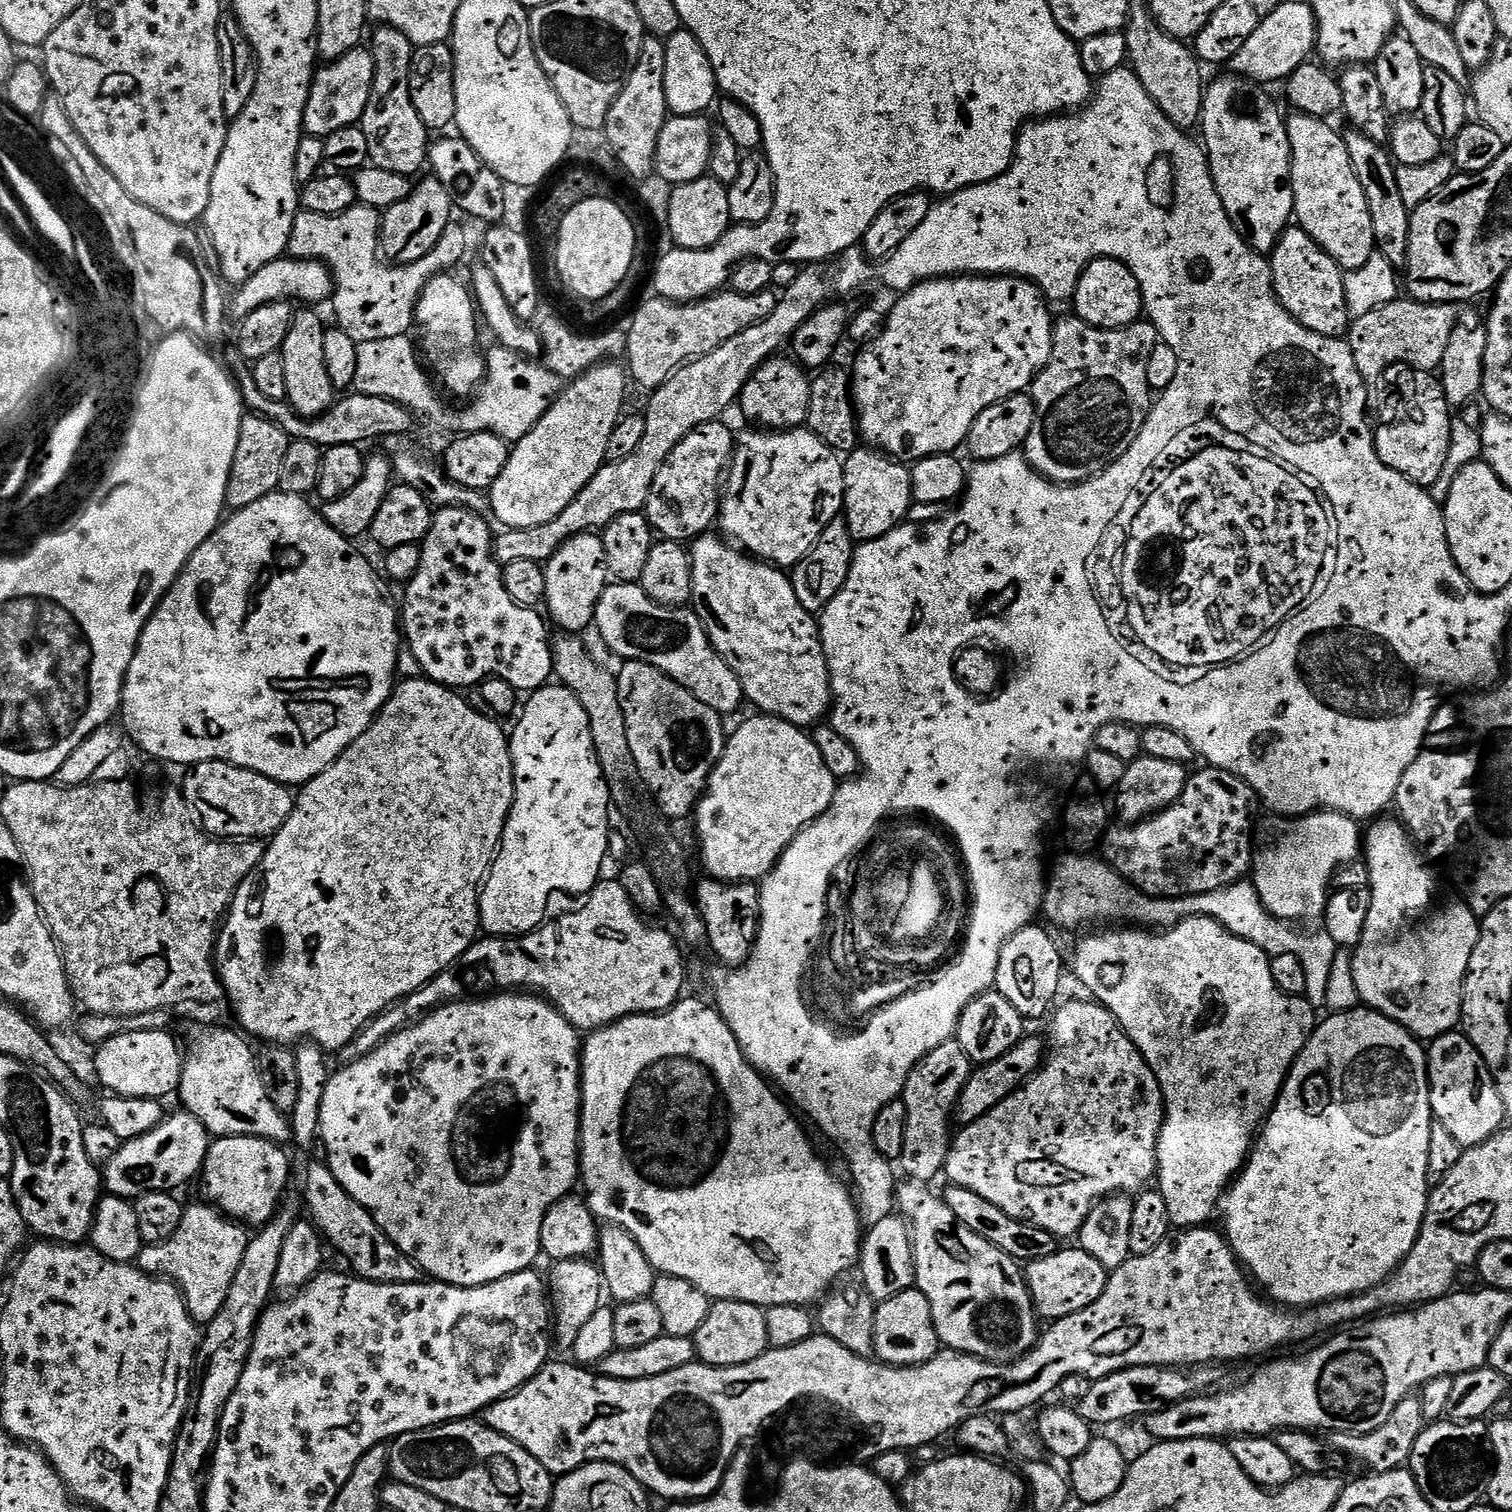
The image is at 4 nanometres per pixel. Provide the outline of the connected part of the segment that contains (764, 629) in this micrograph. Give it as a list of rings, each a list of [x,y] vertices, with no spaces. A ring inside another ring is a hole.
[[[712,535],[697,536],[690,544],[690,607],[698,614],[710,638],[712,649],[728,663],[730,670],[734,670],[747,703],[757,704],[761,713],[790,721],[795,721],[796,715],[827,717],[834,701],[817,617],[798,602],[798,594],[794,594],[794,586],[787,571],[737,550],[719,535]]]

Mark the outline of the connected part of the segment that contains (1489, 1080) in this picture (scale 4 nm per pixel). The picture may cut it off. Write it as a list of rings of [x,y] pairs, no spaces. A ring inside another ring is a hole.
[[[1453,1030],[1431,1041],[1428,1054],[1428,1093],[1435,1123],[1446,1126],[1465,1149],[1484,1144],[1505,1127],[1502,1094],[1482,1054],[1463,1031]]]

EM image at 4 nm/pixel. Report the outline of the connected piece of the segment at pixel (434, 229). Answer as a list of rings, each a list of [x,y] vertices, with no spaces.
[[[427,178],[417,183],[412,192],[402,202],[390,206],[380,222],[380,251],[385,261],[393,265],[413,264],[430,253],[442,236],[450,220],[453,206],[450,194],[442,182]]]

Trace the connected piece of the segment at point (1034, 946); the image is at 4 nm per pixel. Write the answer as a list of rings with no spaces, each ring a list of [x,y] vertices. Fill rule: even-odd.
[[[1036,927],[1018,930],[1004,943],[994,981],[995,991],[1002,993],[1010,1006],[1014,1006],[1014,1010],[1018,1010],[1018,1014],[1029,1021],[1036,1020],[1039,1016],[1047,1017],[1053,1007],[1052,999],[1055,998],[1056,991],[1061,991],[1062,988],[1062,963],[1058,953],[1045,929]]]

